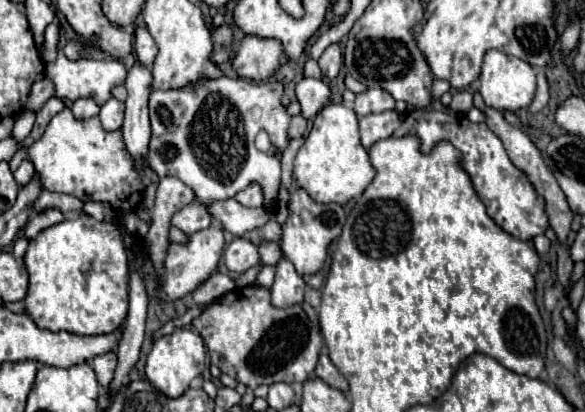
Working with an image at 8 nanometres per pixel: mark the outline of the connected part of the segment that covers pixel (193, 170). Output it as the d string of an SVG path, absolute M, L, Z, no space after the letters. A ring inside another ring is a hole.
M230 77L206 79L182 89L152 91L148 99L150 123L152 123L152 139L148 153L150 169L154 169L158 177L172 175L180 179L184 185L188 185L194 191L196 199L202 201L202 205L220 199L230 199L240 189L246 189L252 181L258 181L264 193L264 207L275 209L281 184L282 153L290 143L288 139L290 117L282 107L280 99L282 99L282 83L278 81L264 81L258 85L246 79L230 79ZM260 129L264 129L270 135L272 145L278 149L276 155L262 153L254 147L254 139Z

